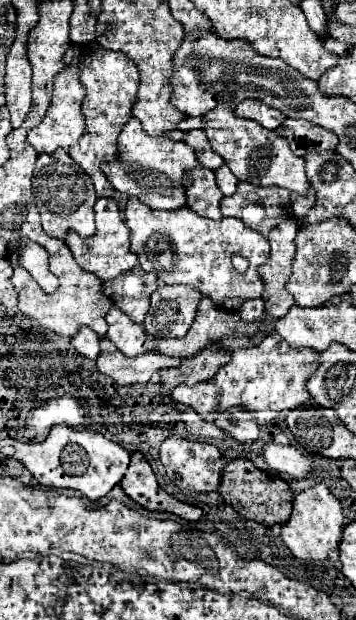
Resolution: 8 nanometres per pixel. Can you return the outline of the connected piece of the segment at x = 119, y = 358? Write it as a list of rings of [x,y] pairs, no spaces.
[[[103,337],[101,355],[97,357],[97,369],[103,375],[113,377],[119,385],[135,385],[135,383],[149,383],[153,373],[157,373],[163,367],[175,367],[181,361],[183,359],[179,357],[169,357],[157,351],[127,357],[107,337]]]

